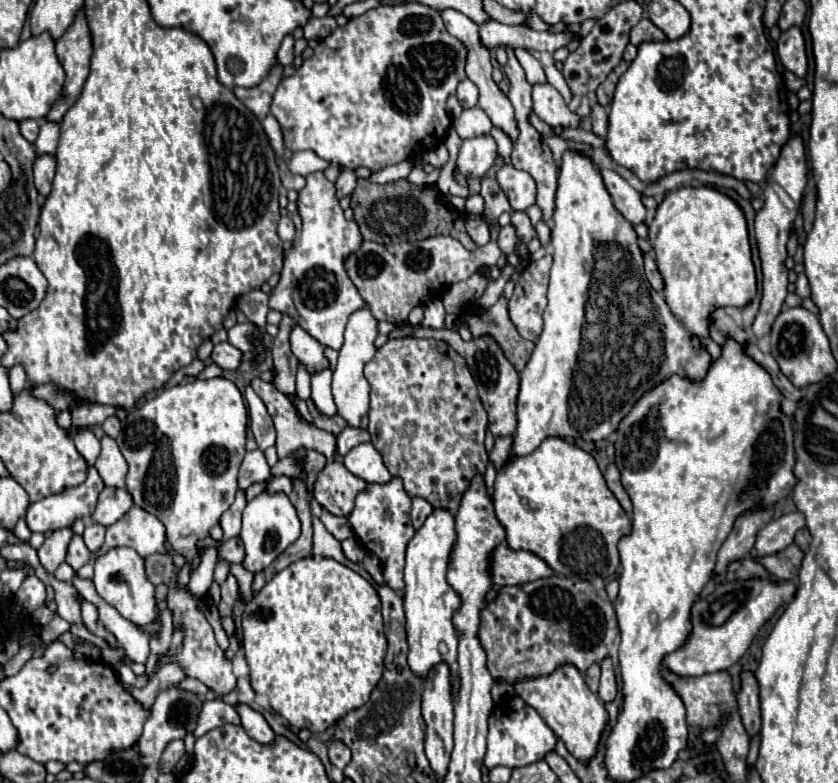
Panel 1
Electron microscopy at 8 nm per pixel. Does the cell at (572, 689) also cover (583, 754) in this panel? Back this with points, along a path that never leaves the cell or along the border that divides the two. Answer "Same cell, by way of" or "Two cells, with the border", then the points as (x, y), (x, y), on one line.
Same cell, by way of (581, 722)

